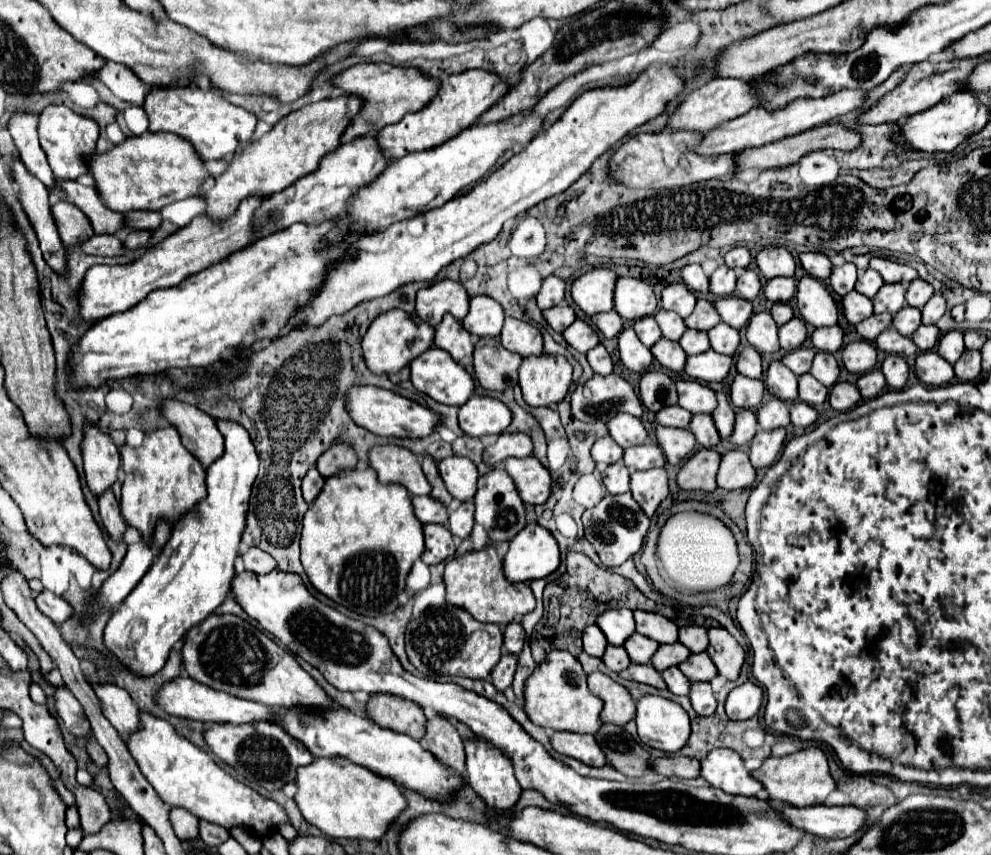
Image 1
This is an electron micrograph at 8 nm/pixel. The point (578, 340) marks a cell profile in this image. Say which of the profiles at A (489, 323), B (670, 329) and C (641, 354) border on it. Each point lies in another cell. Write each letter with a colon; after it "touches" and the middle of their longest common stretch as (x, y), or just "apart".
A: apart
B: apart
C: apart

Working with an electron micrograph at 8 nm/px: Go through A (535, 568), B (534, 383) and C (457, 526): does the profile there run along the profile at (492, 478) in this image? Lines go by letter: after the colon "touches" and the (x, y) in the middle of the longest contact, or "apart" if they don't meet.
A: touches (516, 534)
B: apart
C: touches (473, 512)

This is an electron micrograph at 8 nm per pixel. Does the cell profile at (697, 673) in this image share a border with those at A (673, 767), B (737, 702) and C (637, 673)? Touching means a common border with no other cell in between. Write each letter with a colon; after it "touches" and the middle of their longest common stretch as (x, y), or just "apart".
A: apart
B: apart
C: apart

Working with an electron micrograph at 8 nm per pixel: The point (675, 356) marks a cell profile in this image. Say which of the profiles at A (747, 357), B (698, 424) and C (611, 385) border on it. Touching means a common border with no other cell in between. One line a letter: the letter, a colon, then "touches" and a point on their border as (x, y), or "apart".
A: apart
B: apart
C: apart

